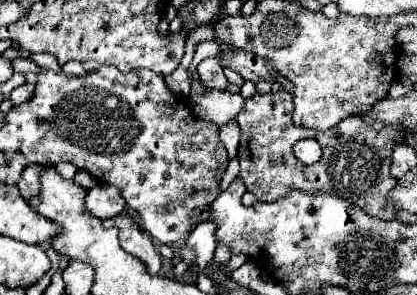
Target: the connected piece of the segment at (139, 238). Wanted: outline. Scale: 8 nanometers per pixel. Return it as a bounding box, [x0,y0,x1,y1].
[104,216,162,274]

